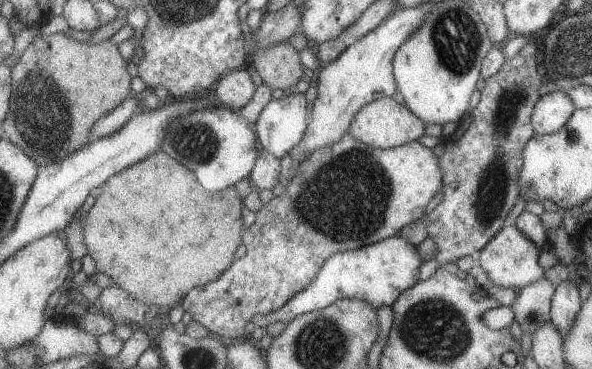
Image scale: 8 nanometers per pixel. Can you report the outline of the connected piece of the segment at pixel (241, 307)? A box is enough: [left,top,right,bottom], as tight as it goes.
[180,132,442,342]

